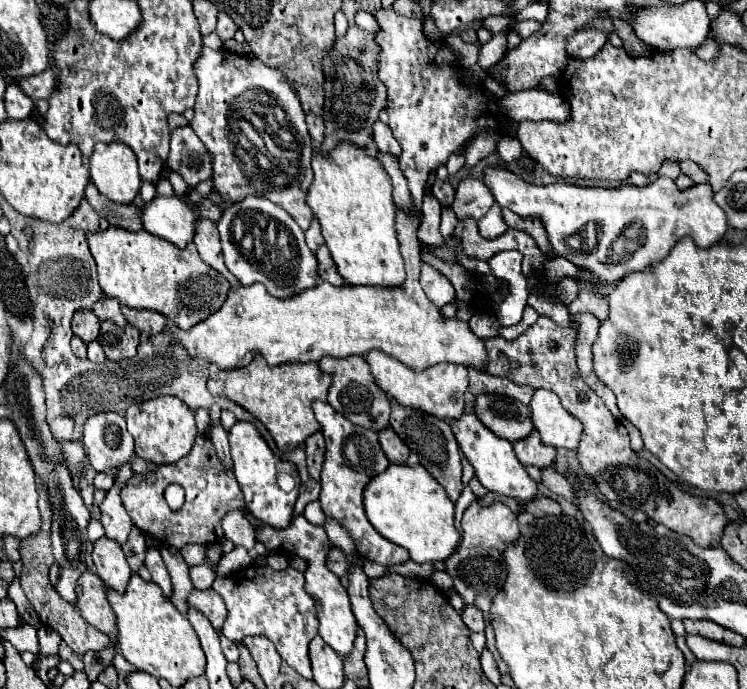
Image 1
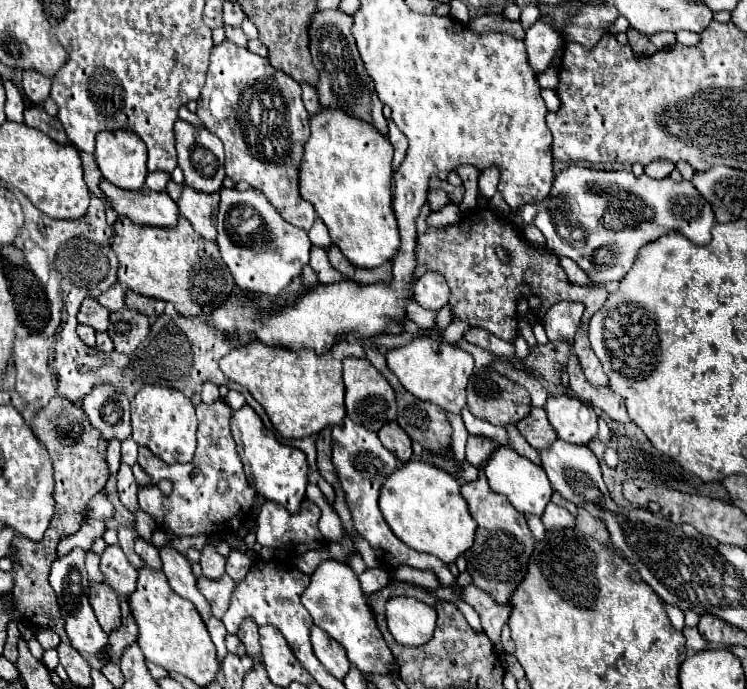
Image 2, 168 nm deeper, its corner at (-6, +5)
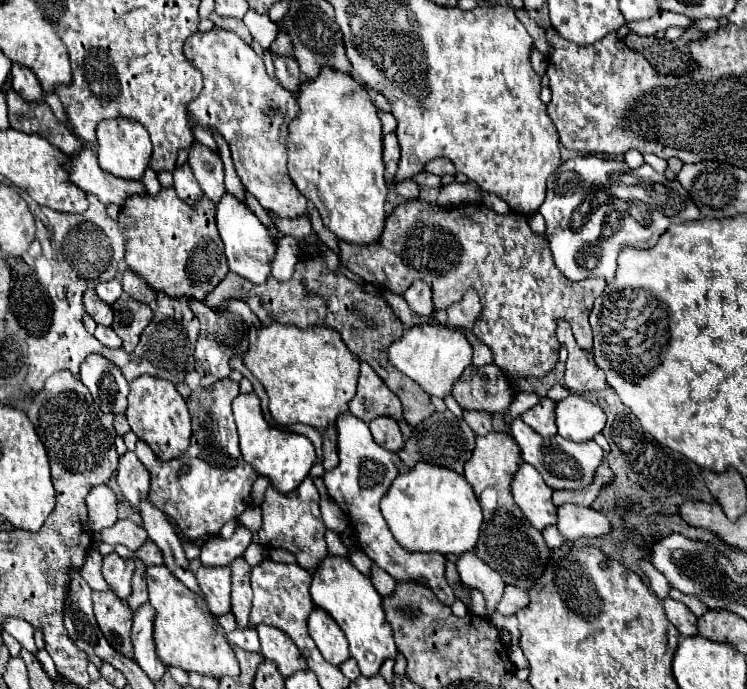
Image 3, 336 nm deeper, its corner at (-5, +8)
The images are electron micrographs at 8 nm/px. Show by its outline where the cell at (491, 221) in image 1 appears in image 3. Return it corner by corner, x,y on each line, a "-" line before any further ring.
407,200
399,204
385,220
385,230
375,244
351,244
341,240
341,262
361,278
381,284
395,294
403,294
415,280
423,280
433,290
433,304
437,310
445,310
453,302
459,302
463,290
473,288
483,304
483,316
477,320
473,334
491,348
493,364
511,380
515,392
519,392
517,380
521,378
543,378
547,376
559,356
559,342
555,336
555,322
559,318
571,324
577,344
585,349
593,348
589,312
595,298
605,290
605,280
589,278
581,282
569,282
559,274
551,260
551,250
541,234
535,234
529,226
527,216
497,214
487,206
467,204
459,208
441,208
425,200

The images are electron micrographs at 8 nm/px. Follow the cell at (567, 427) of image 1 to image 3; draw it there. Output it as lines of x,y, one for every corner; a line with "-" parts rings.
579,394
557,402
557,428
563,438
573,442
593,440
605,428
605,412

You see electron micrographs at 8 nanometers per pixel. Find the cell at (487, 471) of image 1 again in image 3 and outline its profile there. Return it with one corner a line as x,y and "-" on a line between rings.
519,464
513,478
513,498
531,526
539,532
557,524
557,506
551,502
551,494
553,490
543,482
541,474
531,464

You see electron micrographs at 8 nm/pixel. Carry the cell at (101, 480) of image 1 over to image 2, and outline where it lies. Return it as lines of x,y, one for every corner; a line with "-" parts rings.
126,439
122,443
122,451
120,451
120,461
126,465
134,465
136,463
136,453
138,453
138,445
134,443
134,439

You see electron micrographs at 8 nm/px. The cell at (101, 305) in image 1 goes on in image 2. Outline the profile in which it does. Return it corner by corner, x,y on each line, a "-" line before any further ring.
114,283
106,293
98,297
98,301
110,311
120,311
124,307
124,287
120,283

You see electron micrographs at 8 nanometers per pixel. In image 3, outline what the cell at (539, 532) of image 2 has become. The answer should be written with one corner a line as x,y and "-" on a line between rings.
557,526
545,528
543,530
543,538
545,538
545,542
547,542
549,548
559,548
559,546
563,546
567,542
567,538
557,530

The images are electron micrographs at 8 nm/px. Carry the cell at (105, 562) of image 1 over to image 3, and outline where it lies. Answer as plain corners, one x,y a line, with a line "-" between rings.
109,554
103,558
103,578
107,580
109,588
127,602
127,596
131,596
131,578
133,578
133,560
125,560
119,554

